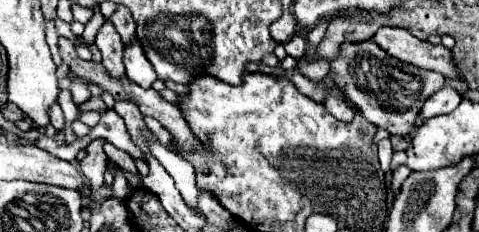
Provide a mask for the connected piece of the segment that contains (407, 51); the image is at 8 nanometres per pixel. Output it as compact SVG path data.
M390 26L380 28L372 40L390 56L406 64L412 64L422 70L440 72L446 78L462 80L460 68L454 62L452 50L448 50L442 44L430 44L426 40L418 40L410 32L404 32L400 28L390 28Z

